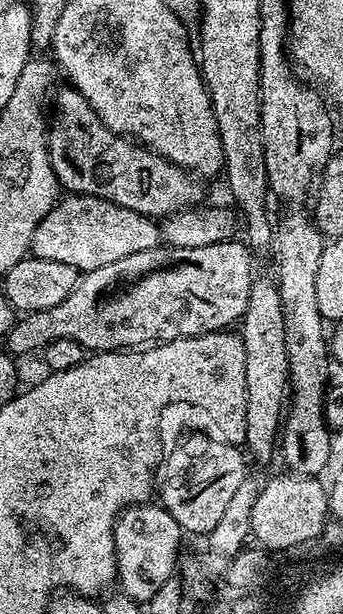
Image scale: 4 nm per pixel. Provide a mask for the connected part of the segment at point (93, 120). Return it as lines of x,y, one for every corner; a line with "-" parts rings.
64,89
52,95
51,117
47,122
49,159
62,191
95,196
154,220
164,220
170,214
200,203
197,201
204,196
205,190
194,175
133,139
111,132
77,89

